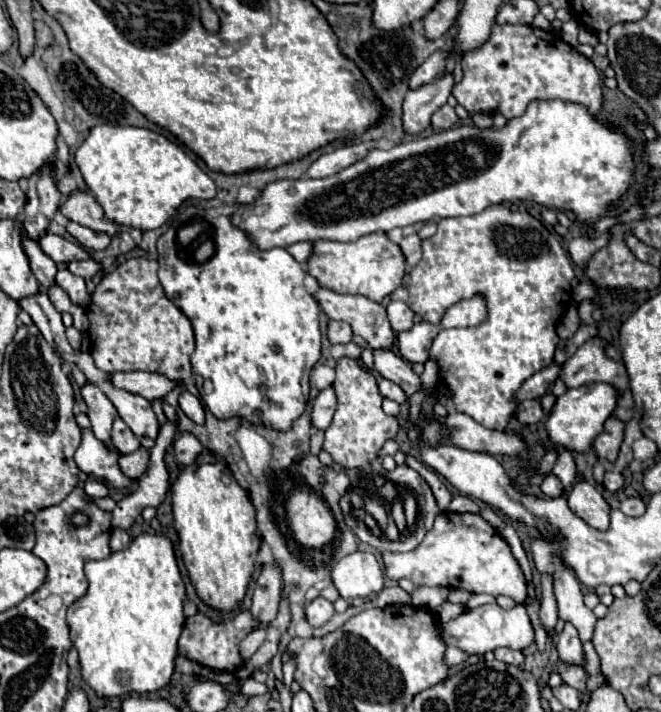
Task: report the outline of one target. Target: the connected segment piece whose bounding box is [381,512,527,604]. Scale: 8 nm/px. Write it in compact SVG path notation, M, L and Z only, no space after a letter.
M441 512L433 530L411 552L381 552L385 574L391 580L409 578L415 586L449 586L491 596L509 596L517 604L527 600L527 586L509 544L479 514Z

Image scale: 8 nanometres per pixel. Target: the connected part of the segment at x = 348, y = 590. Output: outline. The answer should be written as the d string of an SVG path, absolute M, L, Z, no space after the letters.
M357 550L341 558L331 570L331 580L339 596L345 600L375 596L383 590L383 572L371 552Z

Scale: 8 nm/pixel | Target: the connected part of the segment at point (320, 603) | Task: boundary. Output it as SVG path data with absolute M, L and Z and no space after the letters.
M321 596L305 606L305 618L313 628L321 628L323 624L327 624L333 614L335 614L333 604Z

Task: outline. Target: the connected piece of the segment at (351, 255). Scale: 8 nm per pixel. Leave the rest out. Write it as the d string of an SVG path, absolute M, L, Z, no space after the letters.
M383 232L361 236L355 242L313 242L313 254L307 260L307 272L323 286L341 294L361 294L373 302L381 302L401 286L405 274L405 256L401 248Z

